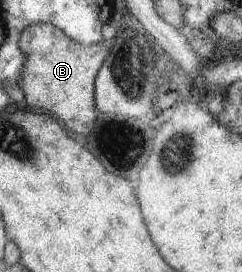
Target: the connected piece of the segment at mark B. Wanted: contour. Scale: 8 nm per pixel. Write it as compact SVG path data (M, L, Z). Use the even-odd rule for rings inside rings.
M46 21L28 26L20 36L19 46L26 56L19 79L26 103L34 109L43 109L58 120L61 119L70 131L88 137L94 122L101 117L95 106L95 79L108 55L109 43L100 41L95 44L81 44L70 39L61 28L54 27L54 24Z

